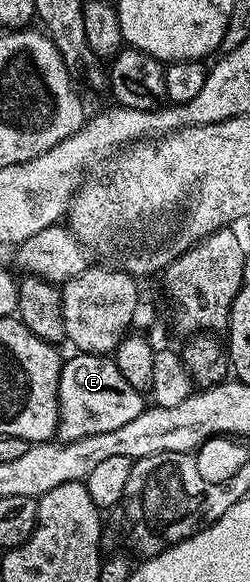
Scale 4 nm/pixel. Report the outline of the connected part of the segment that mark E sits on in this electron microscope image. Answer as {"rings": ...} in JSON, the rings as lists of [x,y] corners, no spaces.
{"rings":[[[74,352],[71,355],[71,358],[67,357],[63,361],[60,372],[57,441],[71,442],[80,440],[84,436],[96,436],[96,432],[112,432],[116,428],[122,427],[123,424],[128,424],[128,420],[136,420],[136,416],[140,416],[140,412],[146,409],[148,402],[143,391],[132,388],[132,384],[128,384],[128,380],[124,380],[113,357],[81,352]]]}

